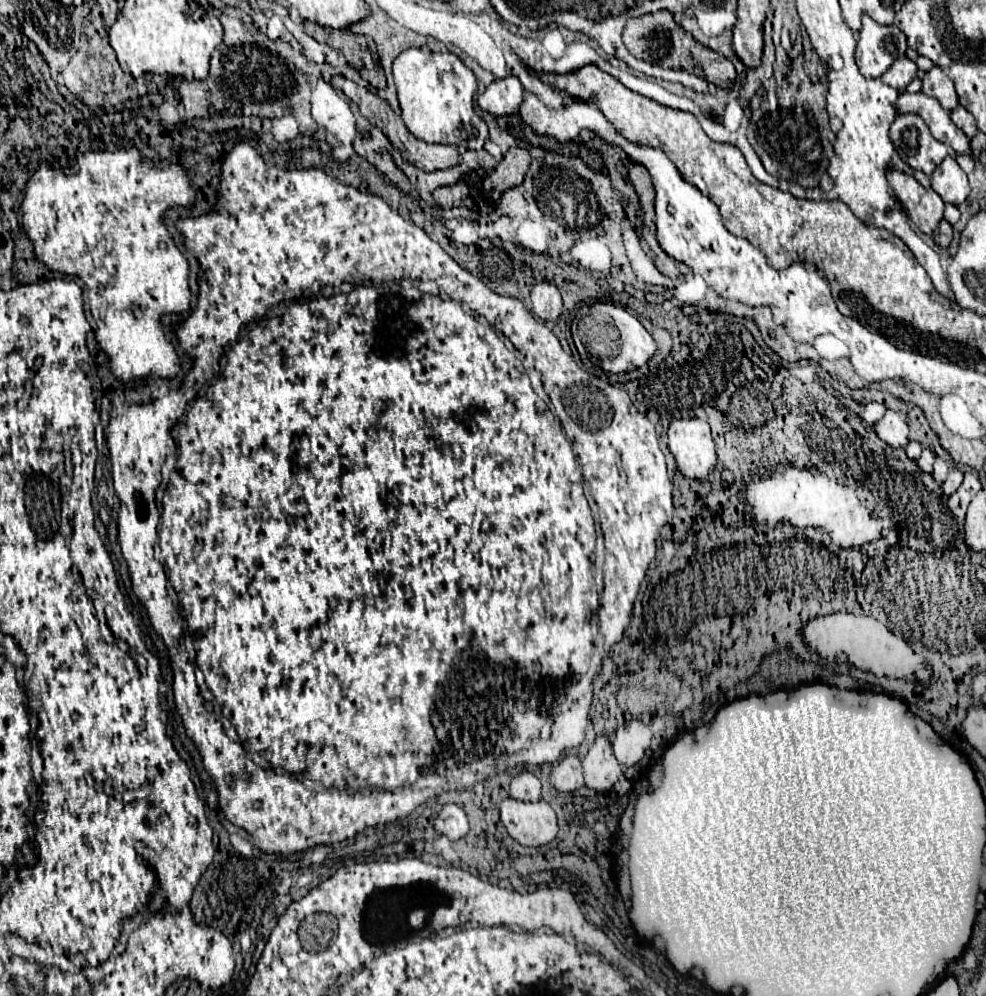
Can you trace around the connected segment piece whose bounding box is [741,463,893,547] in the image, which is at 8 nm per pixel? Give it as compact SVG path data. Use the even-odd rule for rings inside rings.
M791 463L777 467L771 477L751 483L741 493L751 505L751 517L757 523L791 523L795 527L823 527L837 547L863 545L881 535L887 525L893 525L889 519L877 519L867 513L867 507L857 497L855 489L843 487L833 479L827 479L815 469L799 469Z

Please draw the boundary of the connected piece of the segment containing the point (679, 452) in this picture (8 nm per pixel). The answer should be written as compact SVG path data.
M675 419L669 425L669 451L679 471L695 481L707 481L717 465L717 451L709 423L701 419Z

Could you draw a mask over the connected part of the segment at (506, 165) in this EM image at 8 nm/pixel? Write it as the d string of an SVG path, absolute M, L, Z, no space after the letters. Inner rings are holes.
M511 147L503 161L497 165L497 173L503 177L503 183L513 189L517 185L523 183L523 177L527 173L531 165L531 155L527 149L521 149L521 147Z

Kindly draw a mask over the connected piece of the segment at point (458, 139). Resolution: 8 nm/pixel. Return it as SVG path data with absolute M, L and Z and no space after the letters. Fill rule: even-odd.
M407 49L393 61L393 77L397 85L403 123L417 139L425 143L457 145L463 149L483 149L489 131L485 121L477 117L473 109L477 79L455 53Z

